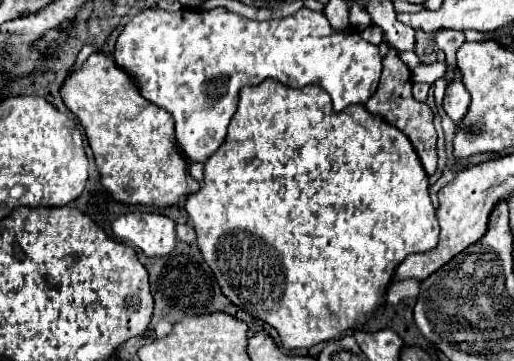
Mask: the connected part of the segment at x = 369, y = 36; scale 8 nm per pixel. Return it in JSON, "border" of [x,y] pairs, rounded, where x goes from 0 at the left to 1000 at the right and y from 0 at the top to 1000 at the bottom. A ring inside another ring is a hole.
{"border":[[[732,66],[716,72],[716,78],[712,78],[712,83],[704,83],[700,94],[704,94],[704,105],[708,105],[708,111],[716,111],[720,122],[739,122],[739,116],[743,116],[743,100],[747,100],[747,94],[743,94],[743,83],[739,83],[739,78],[732,78]]]}

